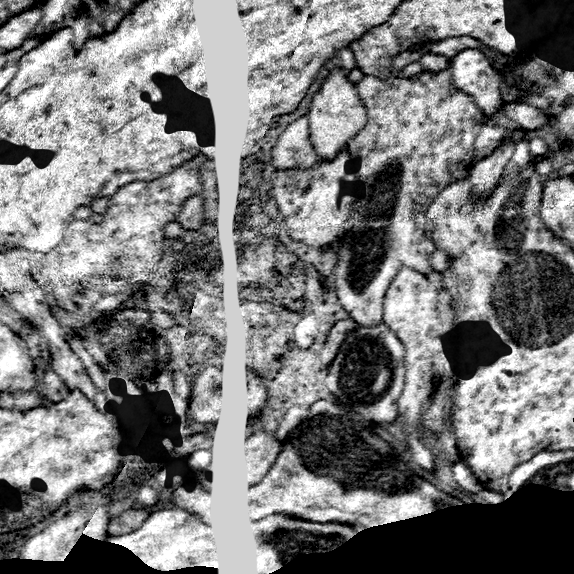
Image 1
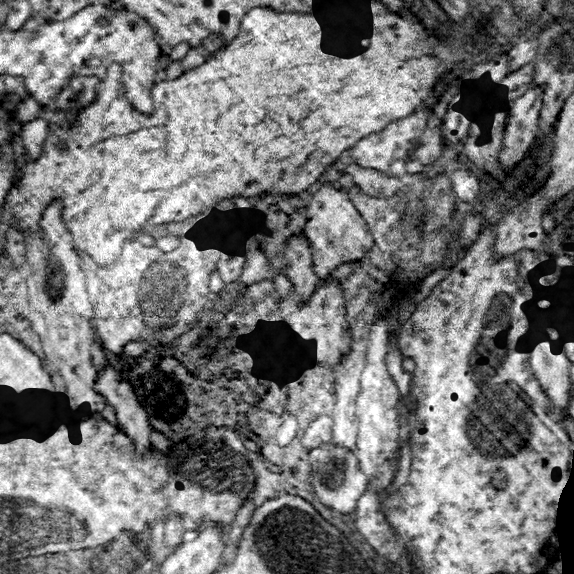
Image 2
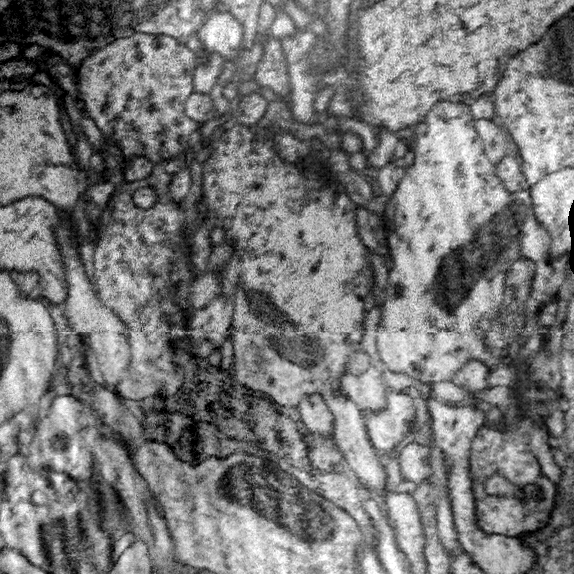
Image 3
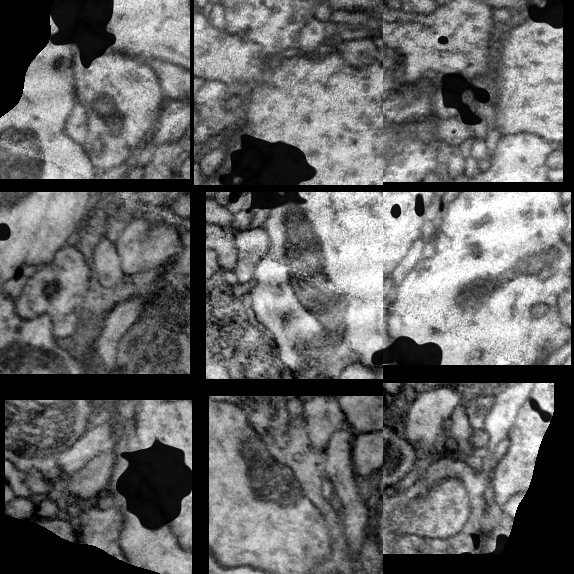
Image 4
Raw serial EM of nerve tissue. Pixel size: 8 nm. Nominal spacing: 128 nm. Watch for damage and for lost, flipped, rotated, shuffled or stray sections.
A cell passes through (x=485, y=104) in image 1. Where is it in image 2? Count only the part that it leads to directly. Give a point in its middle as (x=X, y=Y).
(x=467, y=186)

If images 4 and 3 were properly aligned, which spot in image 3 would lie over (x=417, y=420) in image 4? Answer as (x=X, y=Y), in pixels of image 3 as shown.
(x=469, y=419)

